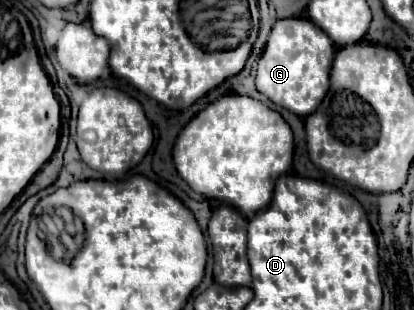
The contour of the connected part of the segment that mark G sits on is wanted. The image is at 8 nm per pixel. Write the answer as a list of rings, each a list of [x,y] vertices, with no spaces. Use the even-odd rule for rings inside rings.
[[[278,20],[272,26],[262,58],[258,60],[256,88],[274,104],[298,116],[308,116],[320,106],[328,92],[328,74],[334,60],[334,52],[336,46],[332,44],[332,40],[328,40],[328,34],[316,28],[312,20]]]

